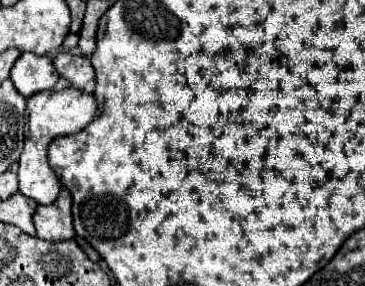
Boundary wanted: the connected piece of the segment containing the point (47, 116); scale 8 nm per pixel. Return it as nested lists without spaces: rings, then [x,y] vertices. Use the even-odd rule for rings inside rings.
[[[73,86],[63,90],[37,92],[27,100],[27,126],[25,130],[24,148],[19,160],[19,192],[33,198],[37,204],[53,204],[59,196],[61,184],[55,172],[47,162],[47,146],[51,140],[59,136],[67,136],[81,132],[91,120],[97,116],[99,104],[93,94],[77,90]]]

